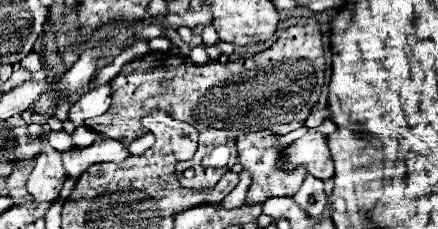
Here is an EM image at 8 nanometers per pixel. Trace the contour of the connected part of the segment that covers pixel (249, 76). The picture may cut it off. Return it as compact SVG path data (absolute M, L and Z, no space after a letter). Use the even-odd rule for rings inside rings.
M303 18L299 24L287 28L269 50L227 64L213 60L201 66L193 64L185 56L175 56L169 52L149 52L141 58L135 58L133 62L127 62L111 80L113 102L109 110L101 116L89 118L85 126L115 140L115 128L123 126L126 119L127 122L131 119L140 122L141 116L153 108L167 110L179 120L195 122L195 128L199 130L199 148L193 160L177 164L177 178L185 188L213 188L221 180L221 176L237 162L237 150L231 148L227 166L201 166L201 160L215 146L235 144L241 128L263 128L275 134L287 134L303 126L303 122L311 114L311 108L319 100L323 84L325 56L321 30L315 18ZM187 168L193 168L193 178L183 176Z

